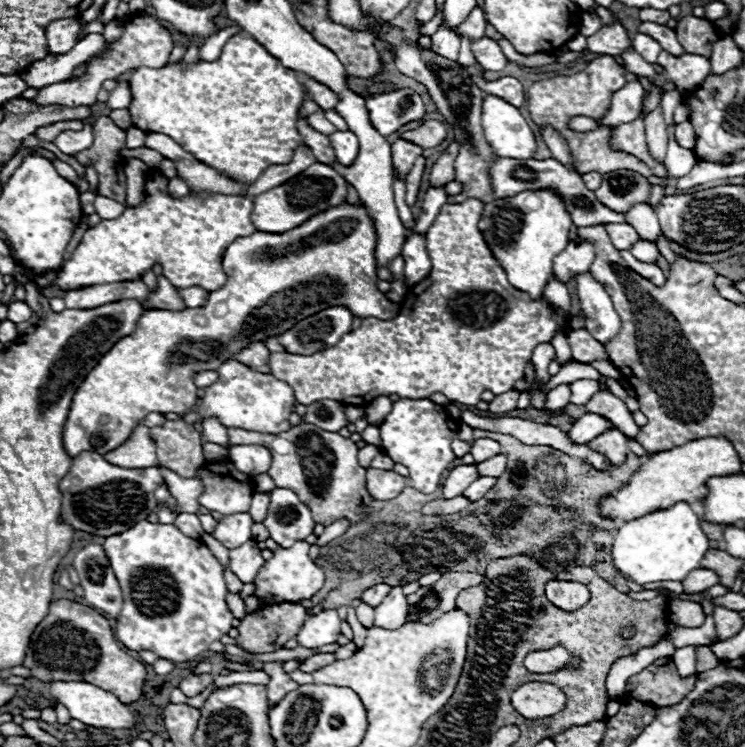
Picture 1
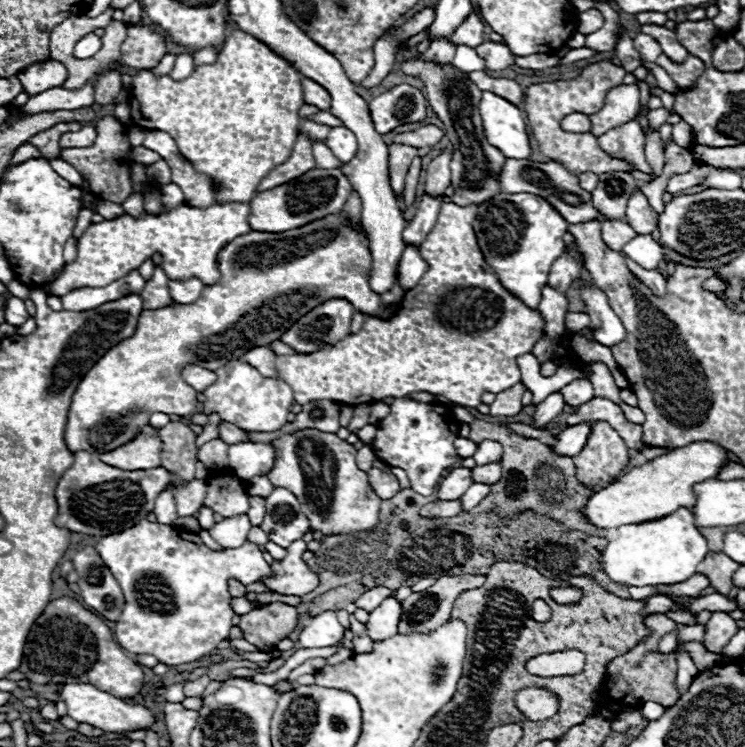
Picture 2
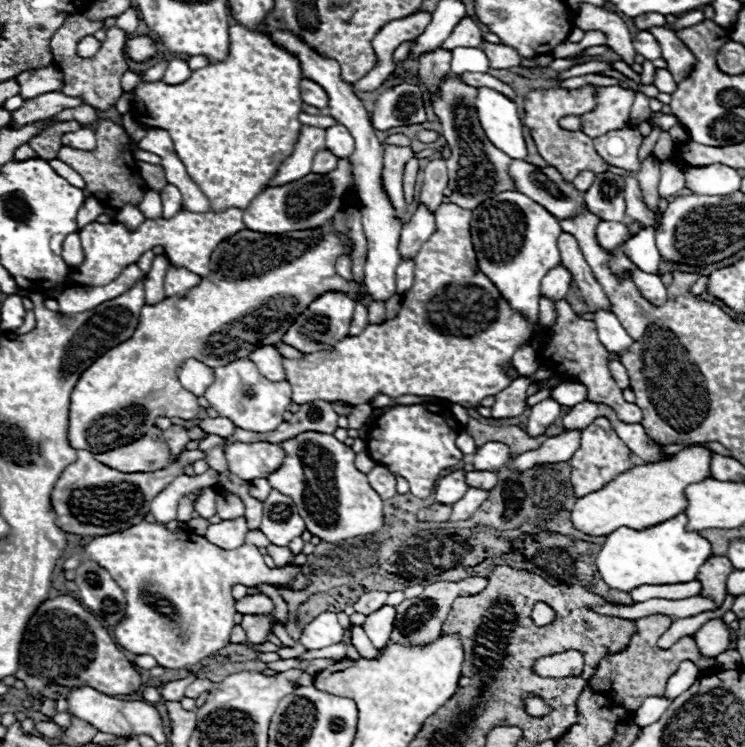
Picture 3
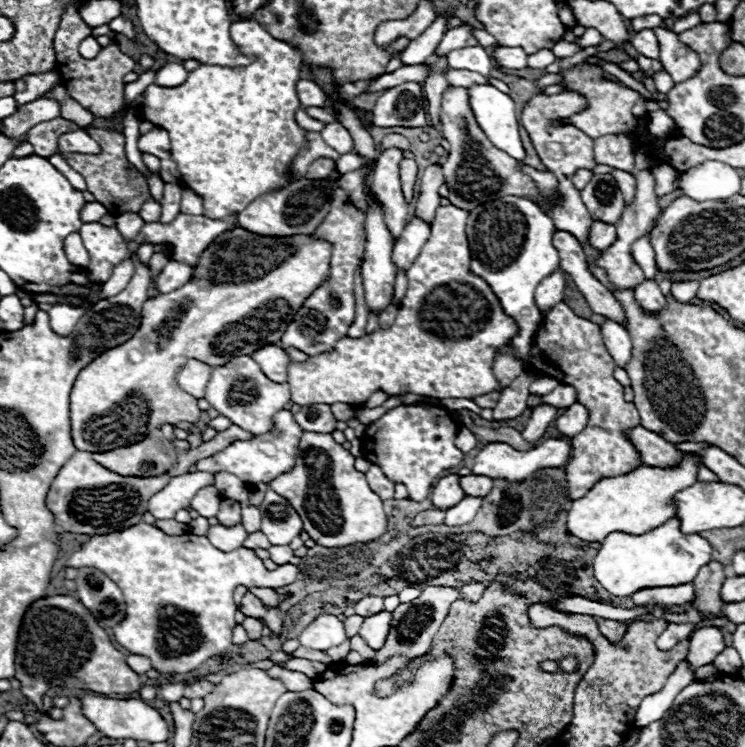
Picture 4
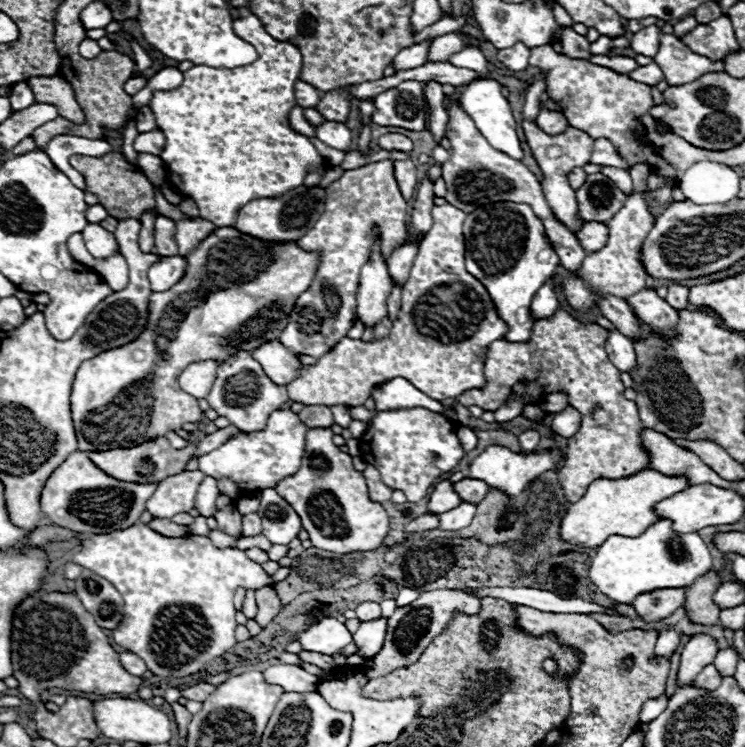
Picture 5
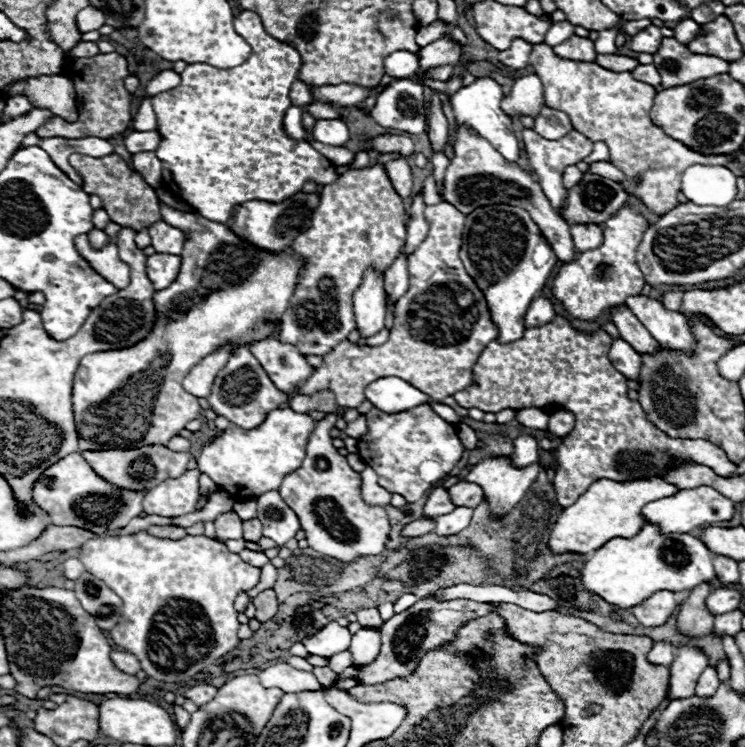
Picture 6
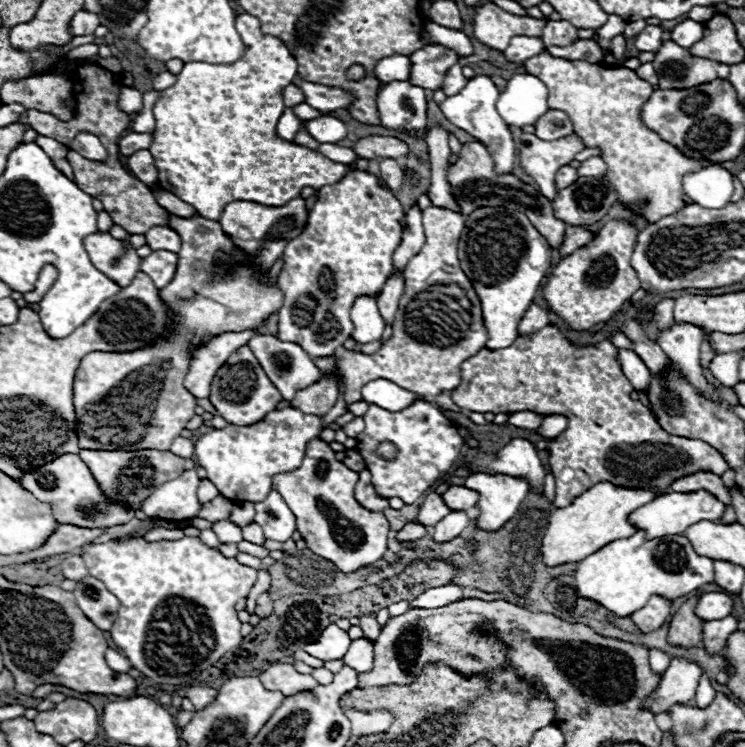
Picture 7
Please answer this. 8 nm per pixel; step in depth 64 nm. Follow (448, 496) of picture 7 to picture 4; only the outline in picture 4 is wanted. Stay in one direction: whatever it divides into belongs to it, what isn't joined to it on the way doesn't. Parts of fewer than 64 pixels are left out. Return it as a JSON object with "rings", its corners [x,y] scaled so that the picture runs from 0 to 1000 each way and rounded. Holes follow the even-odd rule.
{"rings":[[[631,635],[631,637],[617,640],[617,653],[623,653],[626,664],[647,664],[650,667],[658,659],[660,651],[663,651],[663,645],[658,640],[652,640],[652,637]]]}

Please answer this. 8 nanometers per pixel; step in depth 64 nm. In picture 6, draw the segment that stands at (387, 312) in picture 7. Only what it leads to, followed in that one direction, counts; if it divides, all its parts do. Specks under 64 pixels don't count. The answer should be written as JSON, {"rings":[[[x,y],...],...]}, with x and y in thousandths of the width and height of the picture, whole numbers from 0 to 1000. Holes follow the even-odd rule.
{"rings":[[[534,343],[515,372],[518,386],[518,407],[532,407],[548,388],[548,367],[545,367],[545,343]]]}

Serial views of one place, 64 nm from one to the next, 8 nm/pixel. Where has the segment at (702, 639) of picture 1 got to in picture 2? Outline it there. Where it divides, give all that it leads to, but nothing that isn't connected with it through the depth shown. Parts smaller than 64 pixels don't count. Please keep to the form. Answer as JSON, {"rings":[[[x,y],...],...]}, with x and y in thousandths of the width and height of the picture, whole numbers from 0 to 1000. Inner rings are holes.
{"rings":[[[915,838],[913,849],[909,851],[909,861],[915,862],[928,858],[942,861],[942,843],[945,843],[945,838]]]}

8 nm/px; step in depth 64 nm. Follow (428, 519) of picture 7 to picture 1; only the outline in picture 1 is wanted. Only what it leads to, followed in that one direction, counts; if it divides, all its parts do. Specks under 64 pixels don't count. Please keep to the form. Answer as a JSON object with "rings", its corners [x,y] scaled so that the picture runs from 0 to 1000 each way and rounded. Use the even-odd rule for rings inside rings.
{"rings":[[[639,621],[631,624],[612,624],[609,629],[604,629],[596,651],[593,651],[593,667],[604,669],[609,664],[617,664],[636,643],[642,640],[639,632]]]}

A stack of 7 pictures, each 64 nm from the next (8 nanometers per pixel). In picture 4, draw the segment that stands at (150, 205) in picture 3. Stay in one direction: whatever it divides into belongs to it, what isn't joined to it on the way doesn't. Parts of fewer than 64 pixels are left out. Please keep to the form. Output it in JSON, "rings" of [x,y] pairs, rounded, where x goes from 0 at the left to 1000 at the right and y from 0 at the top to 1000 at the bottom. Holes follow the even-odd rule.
{"rings":[[[203,265],[191,276],[185,286],[196,299],[209,297],[216,288],[216,274]]]}

